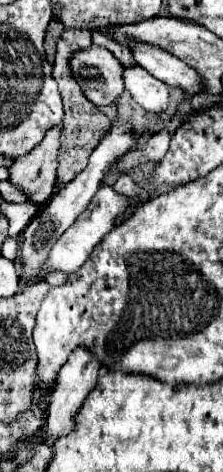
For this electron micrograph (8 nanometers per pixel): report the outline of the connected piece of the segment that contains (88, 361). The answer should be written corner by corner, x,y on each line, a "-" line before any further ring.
77,348
71,354
71,360
61,368
57,386
53,390
51,406
49,406
49,412
47,412
47,424
45,424
45,434
47,434
49,442
57,440
59,436
67,436
75,430
75,416
77,416
79,408
83,406
83,400
87,398
87,394
97,386
99,370
101,370
101,364
91,354
83,352
83,348

